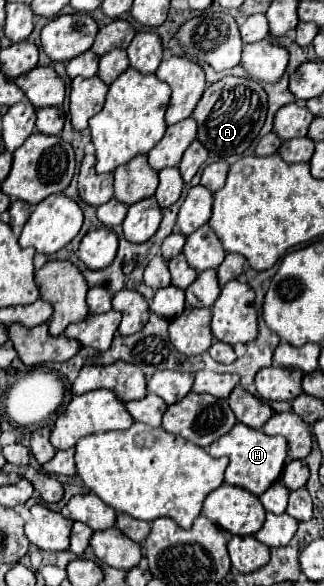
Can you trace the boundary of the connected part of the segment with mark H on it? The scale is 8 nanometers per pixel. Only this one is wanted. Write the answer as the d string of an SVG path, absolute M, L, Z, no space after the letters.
M236 423L232 427L230 433L226 433L224 437L220 437L218 441L214 441L208 449L208 453L212 457L222 457L226 455L230 459L228 467L226 467L226 483L228 485L236 485L236 487L244 487L248 489L252 495L262 495L272 483L276 483L282 475L284 469L284 459L286 459L286 441L284 437L276 435L270 437L262 431L252 431L248 425Z

